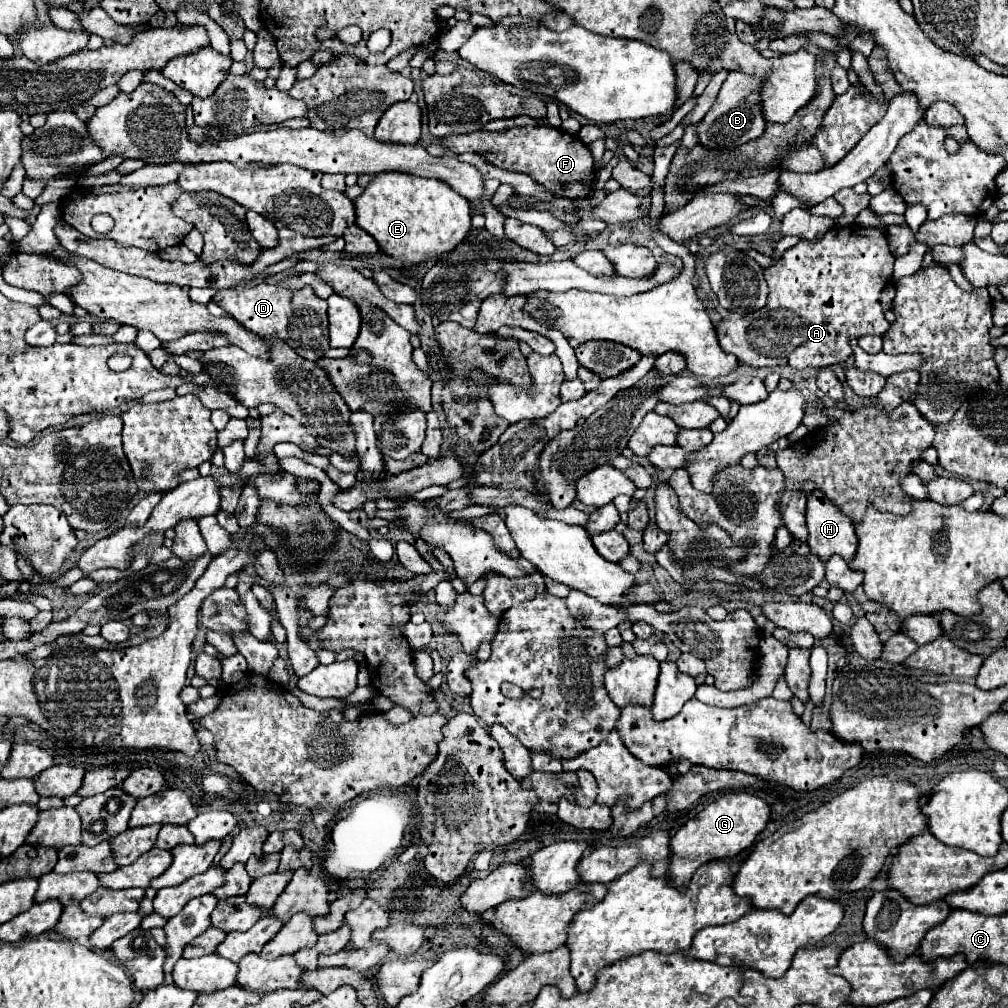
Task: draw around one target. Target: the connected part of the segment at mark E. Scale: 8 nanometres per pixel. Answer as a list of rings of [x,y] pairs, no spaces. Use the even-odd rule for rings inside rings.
[[[387,171],[387,173],[377,173],[373,175],[371,183],[365,187],[365,191],[353,201],[355,203],[355,215],[357,215],[357,225],[365,229],[369,235],[375,237],[379,247],[391,255],[397,257],[405,263],[421,263],[433,257],[443,257],[445,253],[453,251],[463,237],[471,229],[471,205],[465,197],[455,193],[449,185],[441,183],[439,179],[423,179],[417,175],[409,173],[397,173],[397,171]]]

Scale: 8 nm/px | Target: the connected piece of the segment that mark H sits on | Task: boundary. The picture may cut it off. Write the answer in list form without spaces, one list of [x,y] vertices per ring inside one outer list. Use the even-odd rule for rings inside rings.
[[[815,489],[807,497],[807,545],[821,559],[837,553],[847,557],[857,549],[857,537],[851,519],[825,497],[821,489]]]

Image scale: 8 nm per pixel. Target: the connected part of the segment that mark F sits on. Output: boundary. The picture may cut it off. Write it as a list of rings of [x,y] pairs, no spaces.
[[[551,125],[513,127],[497,133],[481,129],[467,135],[443,137],[443,145],[453,153],[465,153],[465,151],[479,153],[485,161],[501,169],[527,173],[557,197],[575,199],[575,197],[589,197],[593,193],[595,171],[589,147],[583,141],[577,141],[575,137],[565,133],[563,129],[555,129]]]

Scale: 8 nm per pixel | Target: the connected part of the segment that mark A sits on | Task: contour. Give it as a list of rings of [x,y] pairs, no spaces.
[[[833,227],[819,241],[801,239],[793,249],[769,269],[765,269],[765,281],[769,285],[767,305],[753,313],[729,313],[717,325],[717,339],[723,351],[733,353],[739,363],[751,367],[773,367],[791,365],[795,369],[805,367],[829,367],[839,361],[847,361],[853,353],[849,347],[851,337],[861,335],[883,335],[889,329],[885,313],[879,303],[879,295],[893,273],[893,253],[887,245],[883,229],[873,227]]]

